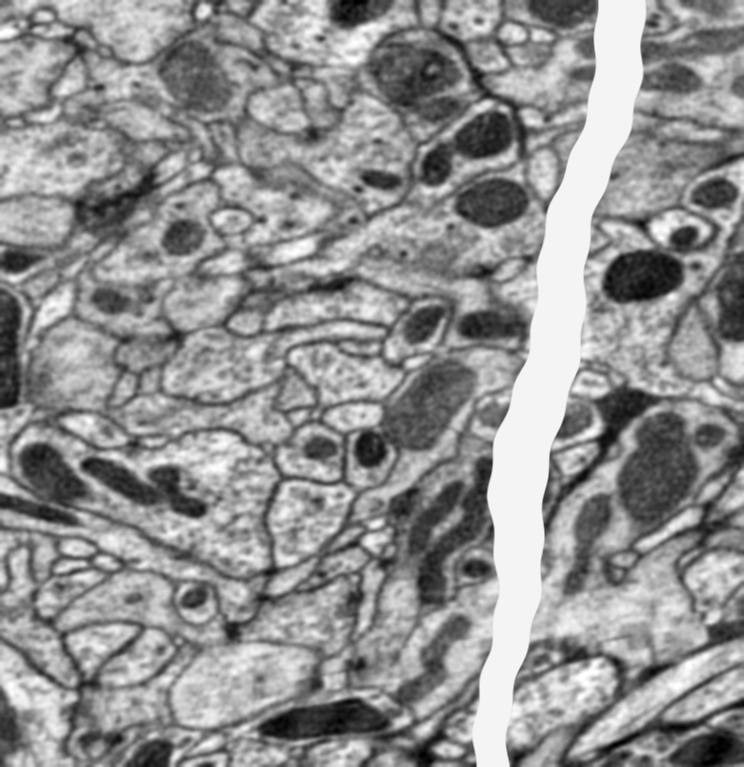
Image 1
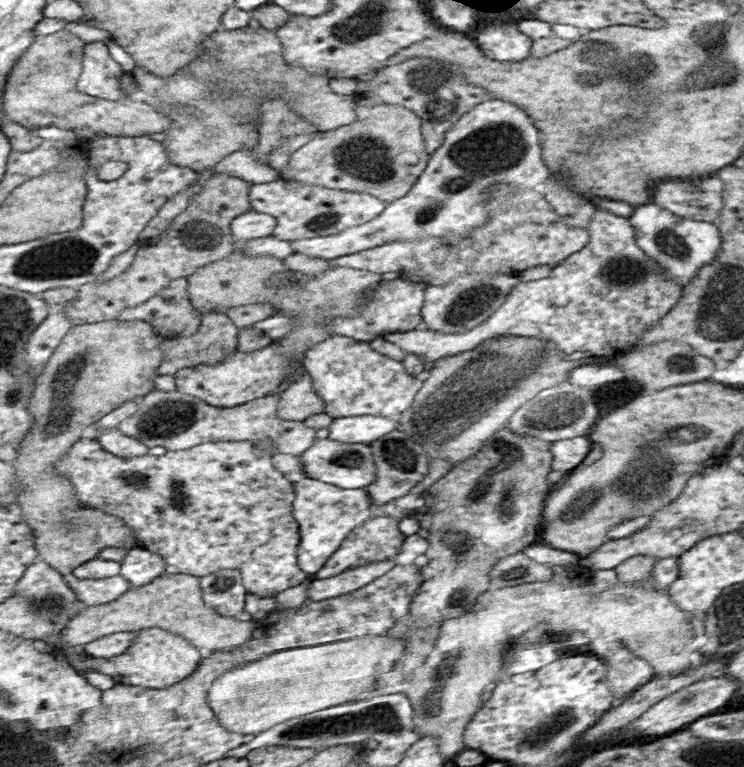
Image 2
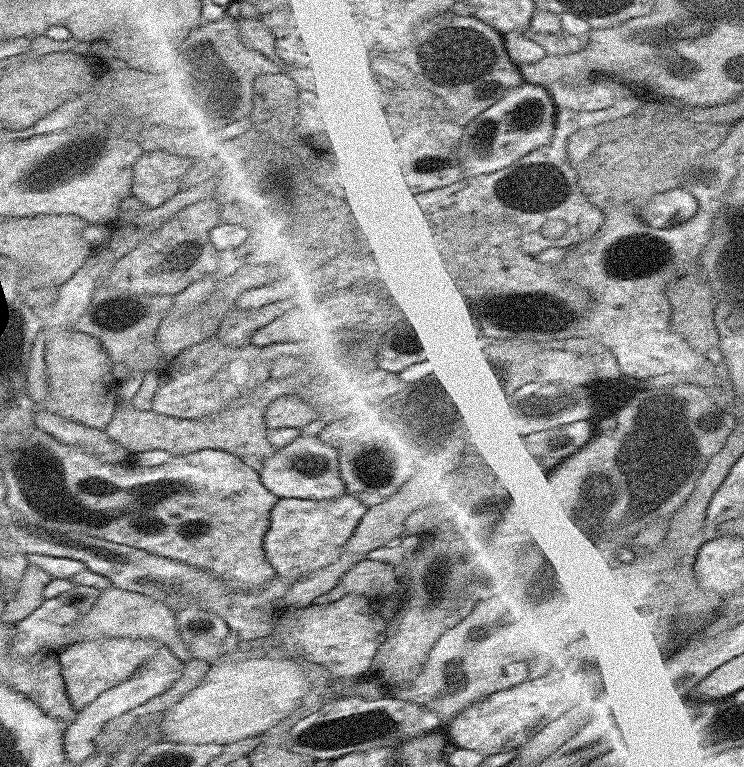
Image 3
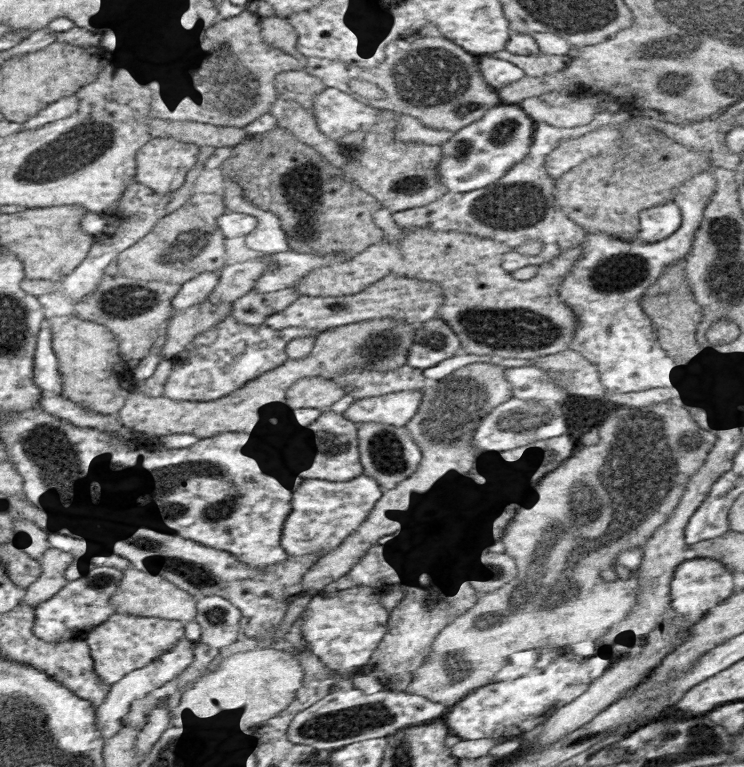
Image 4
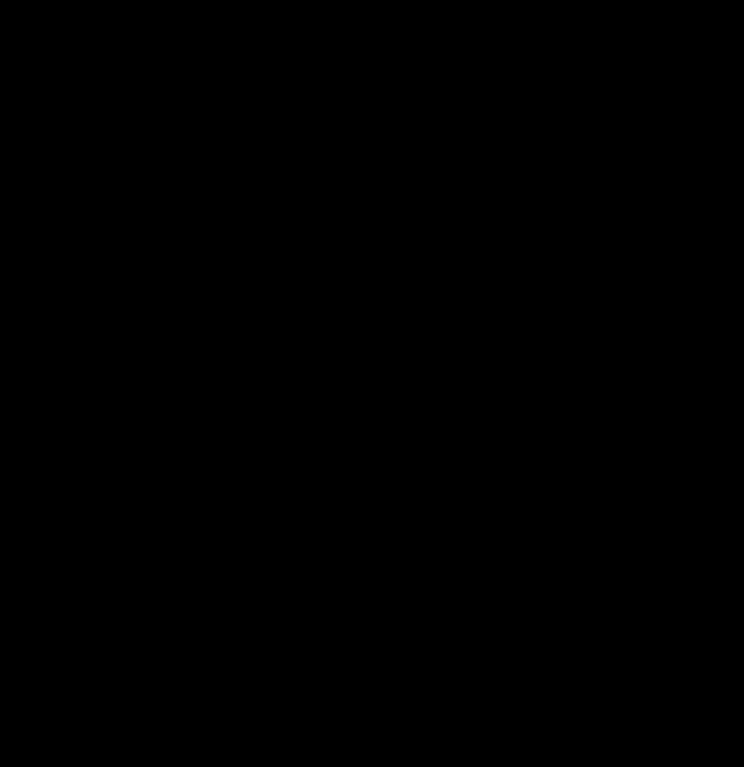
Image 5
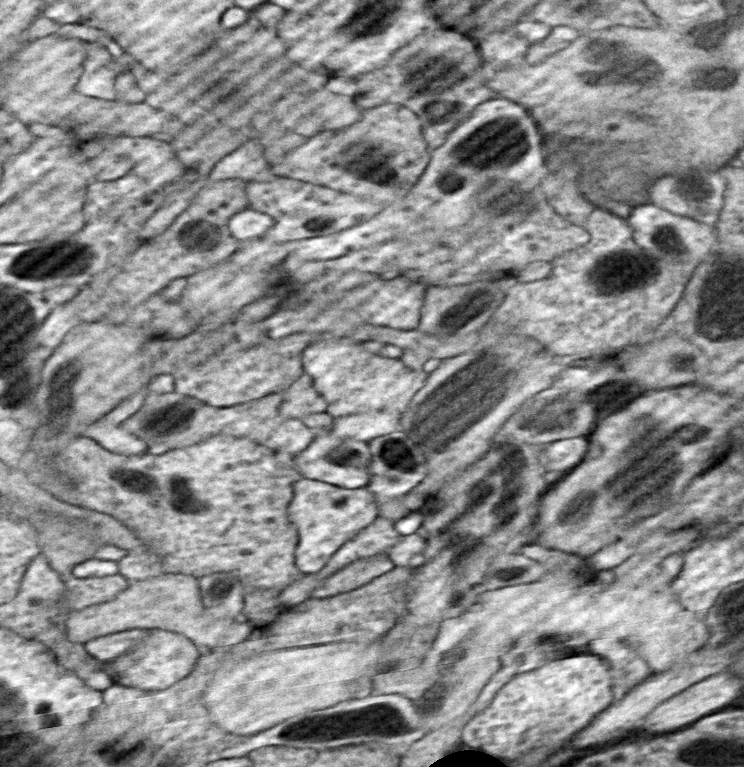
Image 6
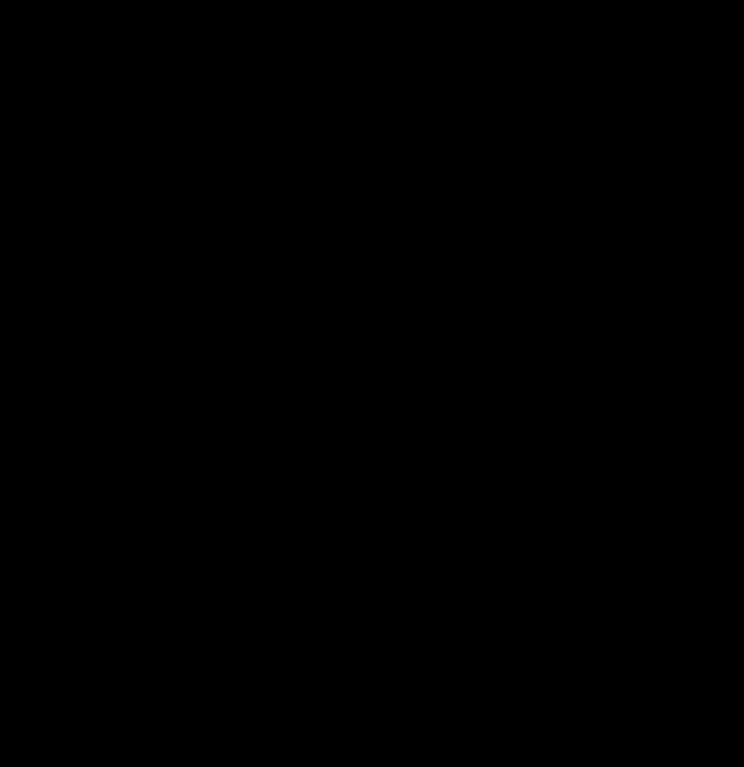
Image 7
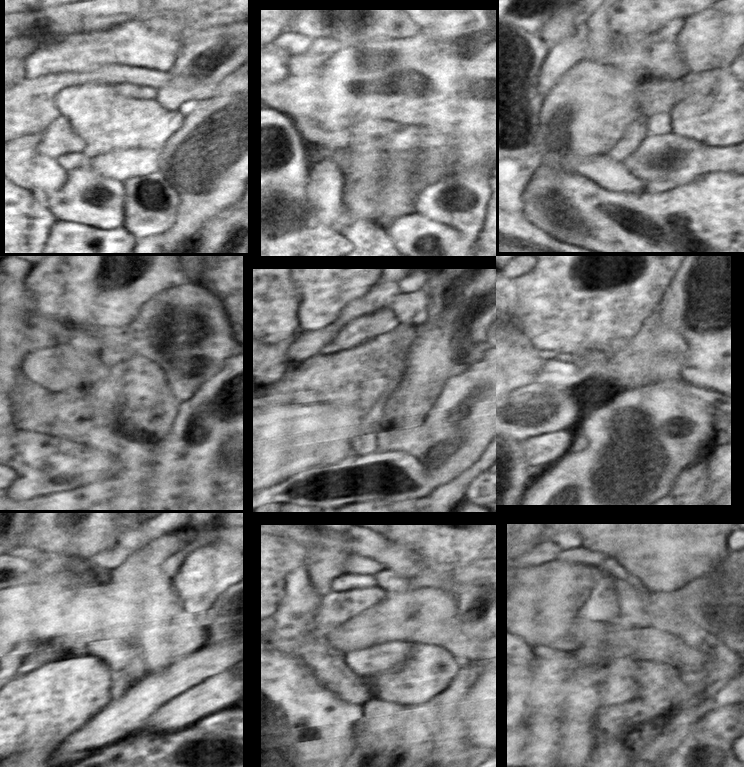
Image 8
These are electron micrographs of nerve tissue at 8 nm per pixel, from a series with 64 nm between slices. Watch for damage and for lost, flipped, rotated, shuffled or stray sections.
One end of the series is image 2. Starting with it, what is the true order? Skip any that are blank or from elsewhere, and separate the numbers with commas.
2, 6, 8, 1, 3, 4

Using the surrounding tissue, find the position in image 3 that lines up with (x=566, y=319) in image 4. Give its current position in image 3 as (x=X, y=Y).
(x=585, y=302)

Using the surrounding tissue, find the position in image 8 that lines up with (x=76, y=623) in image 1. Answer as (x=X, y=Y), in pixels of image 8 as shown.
(x=357, y=639)

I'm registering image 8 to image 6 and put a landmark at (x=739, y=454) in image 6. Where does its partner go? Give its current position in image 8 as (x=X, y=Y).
(x=725, y=448)

